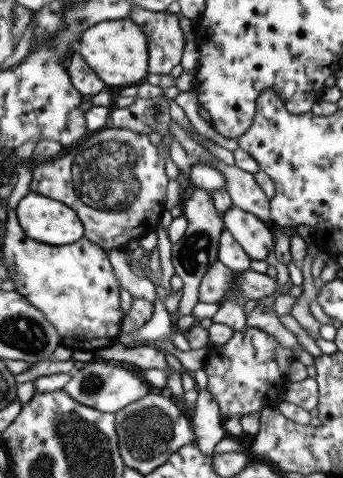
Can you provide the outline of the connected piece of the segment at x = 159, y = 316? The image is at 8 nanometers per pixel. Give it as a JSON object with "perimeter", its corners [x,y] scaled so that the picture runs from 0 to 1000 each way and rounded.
{"perimeter":[[[446,590],[440,592],[446,594],[446,598],[452,598],[452,626],[437,632],[440,657],[429,669],[429,676],[417,676],[411,684],[399,684],[399,692],[388,692],[388,697],[364,697],[362,692],[350,692],[341,705],[341,718],[350,718],[353,722],[364,724],[385,715],[397,718],[420,713],[423,718],[429,718],[452,709],[487,707],[490,711],[496,711],[504,724],[510,724],[510,730],[525,734],[551,734],[551,718],[545,718],[536,695],[510,695],[499,686],[499,669],[493,667],[493,659],[487,655],[481,638],[475,638],[475,621],[487,619],[490,615],[466,596],[455,596]]]}

